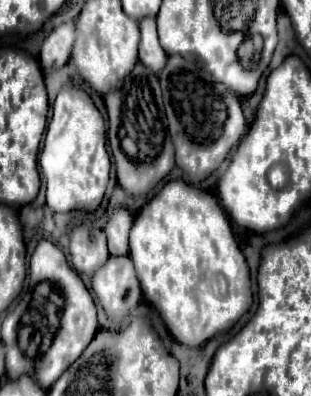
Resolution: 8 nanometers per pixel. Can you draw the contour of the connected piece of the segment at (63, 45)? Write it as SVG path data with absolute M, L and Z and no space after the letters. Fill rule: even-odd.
M68 21L68 23L56 27L44 39L44 45L40 51L40 67L44 73L50 73L50 69L60 69L62 65L66 65L66 61L70 57L74 35L76 35L74 21Z

